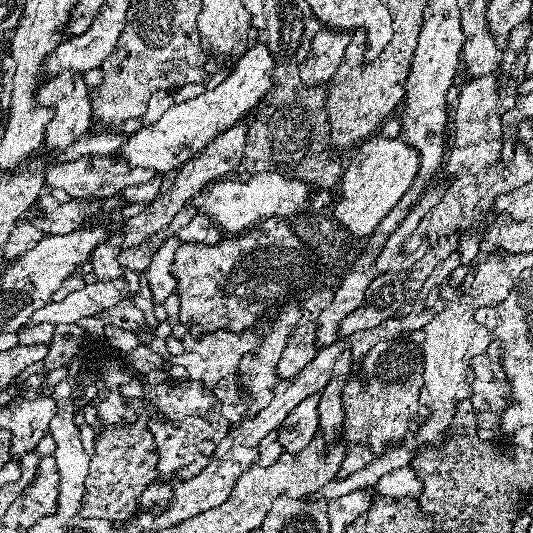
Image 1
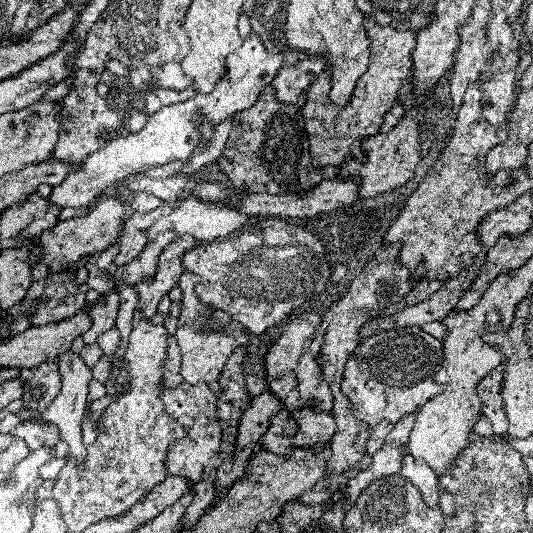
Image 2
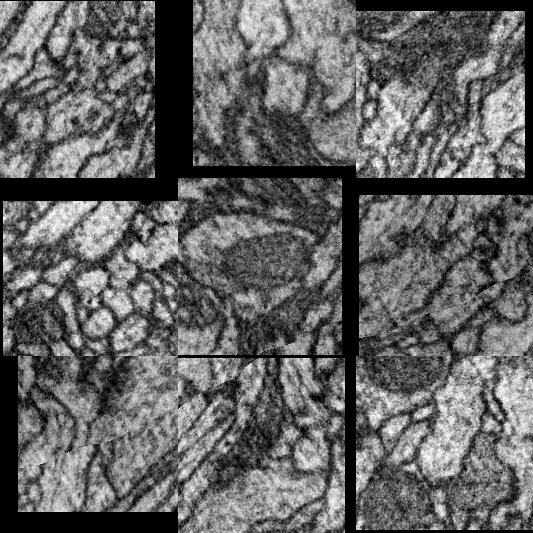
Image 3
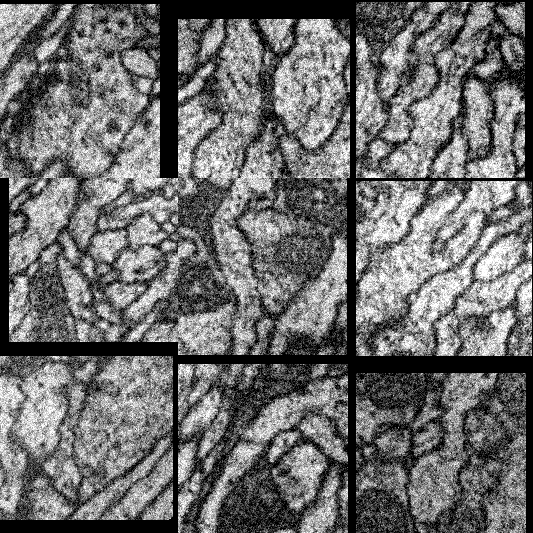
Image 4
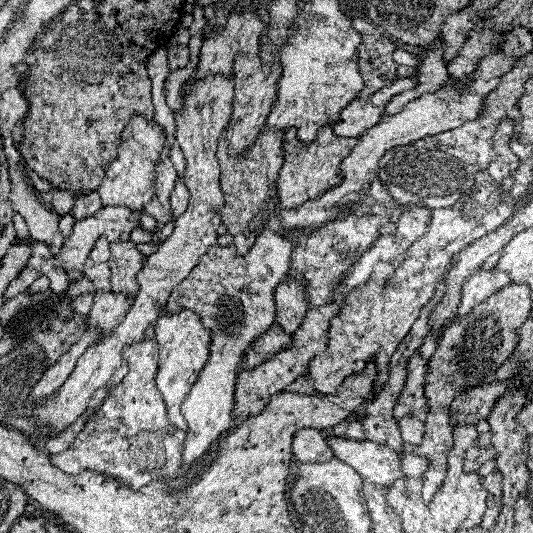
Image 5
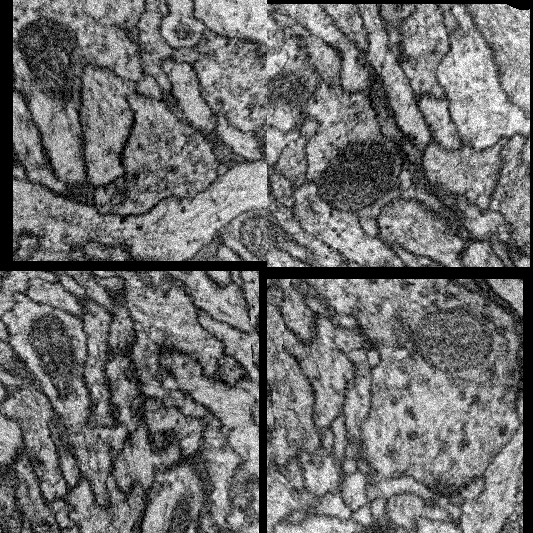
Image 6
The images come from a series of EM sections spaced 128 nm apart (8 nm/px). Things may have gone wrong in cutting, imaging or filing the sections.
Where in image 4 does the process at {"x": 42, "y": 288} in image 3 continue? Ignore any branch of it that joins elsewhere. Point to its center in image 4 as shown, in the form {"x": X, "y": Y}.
{"x": 51, "y": 254}

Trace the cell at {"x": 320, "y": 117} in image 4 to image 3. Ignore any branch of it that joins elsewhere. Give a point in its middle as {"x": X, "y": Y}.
{"x": 326, "y": 28}

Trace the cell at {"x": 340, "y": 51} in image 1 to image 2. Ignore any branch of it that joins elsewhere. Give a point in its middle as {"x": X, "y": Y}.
{"x": 291, "y": 83}

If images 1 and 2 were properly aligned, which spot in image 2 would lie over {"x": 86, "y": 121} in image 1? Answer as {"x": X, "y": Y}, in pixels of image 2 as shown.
{"x": 74, "y": 131}

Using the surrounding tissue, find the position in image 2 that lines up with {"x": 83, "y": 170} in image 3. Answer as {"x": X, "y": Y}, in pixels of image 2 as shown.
{"x": 112, "y": 172}

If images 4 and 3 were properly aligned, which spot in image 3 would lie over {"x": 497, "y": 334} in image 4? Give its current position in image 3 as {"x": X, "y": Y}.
{"x": 515, "y": 350}

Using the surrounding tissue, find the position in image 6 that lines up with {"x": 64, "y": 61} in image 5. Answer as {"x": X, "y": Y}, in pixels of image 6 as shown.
{"x": 474, "y": 359}

